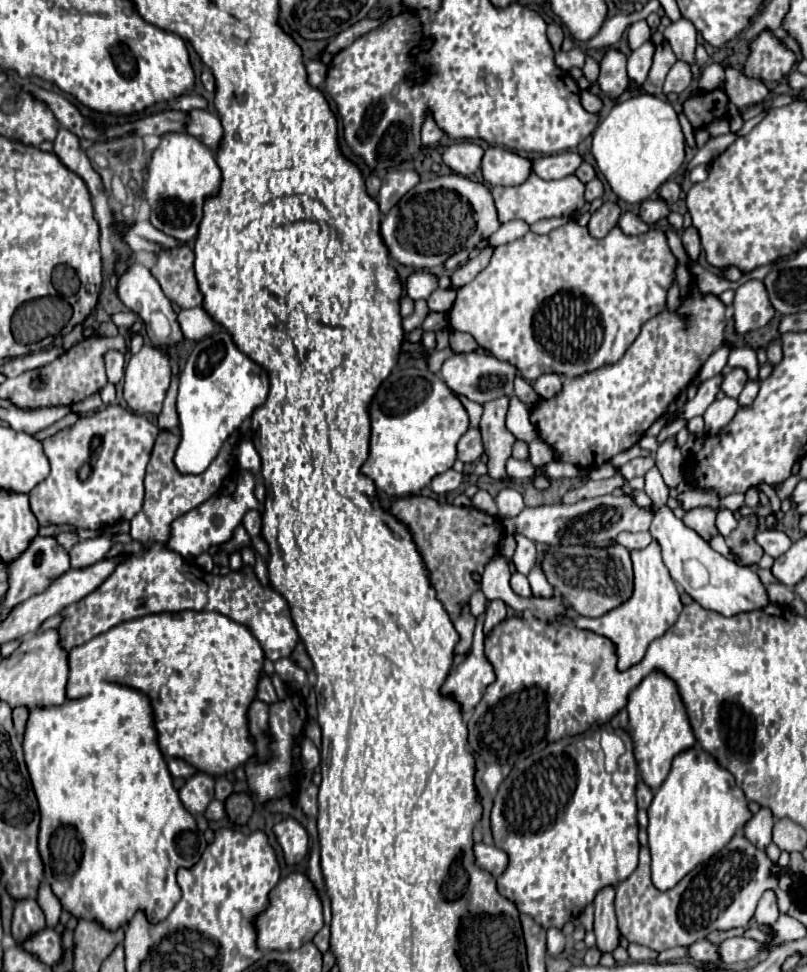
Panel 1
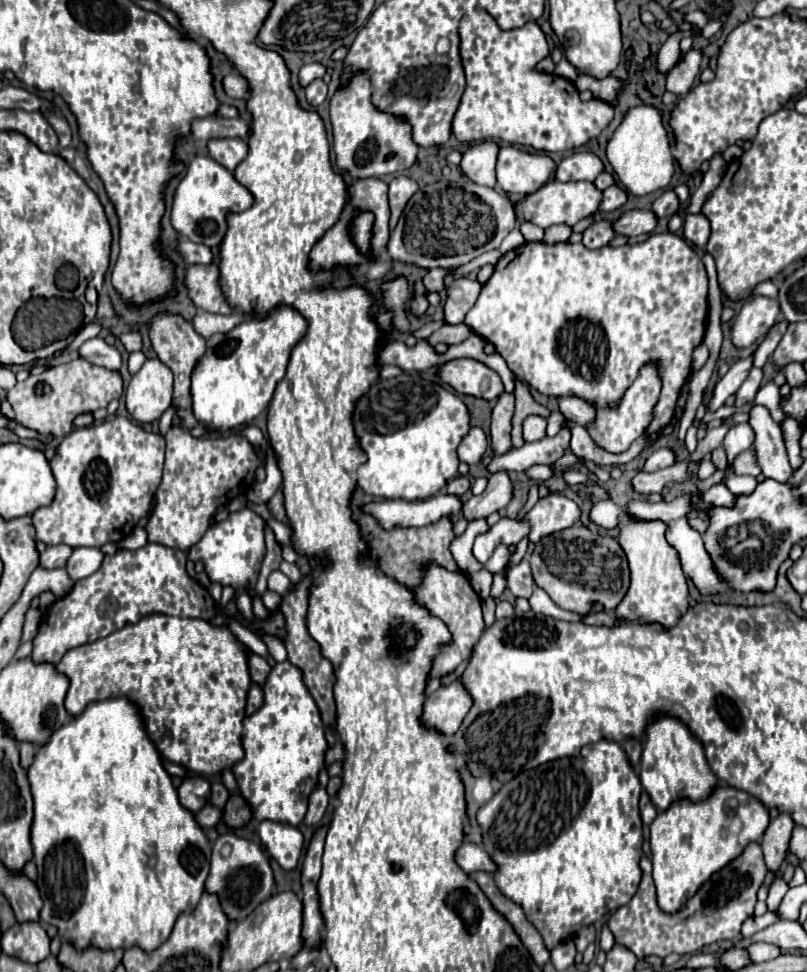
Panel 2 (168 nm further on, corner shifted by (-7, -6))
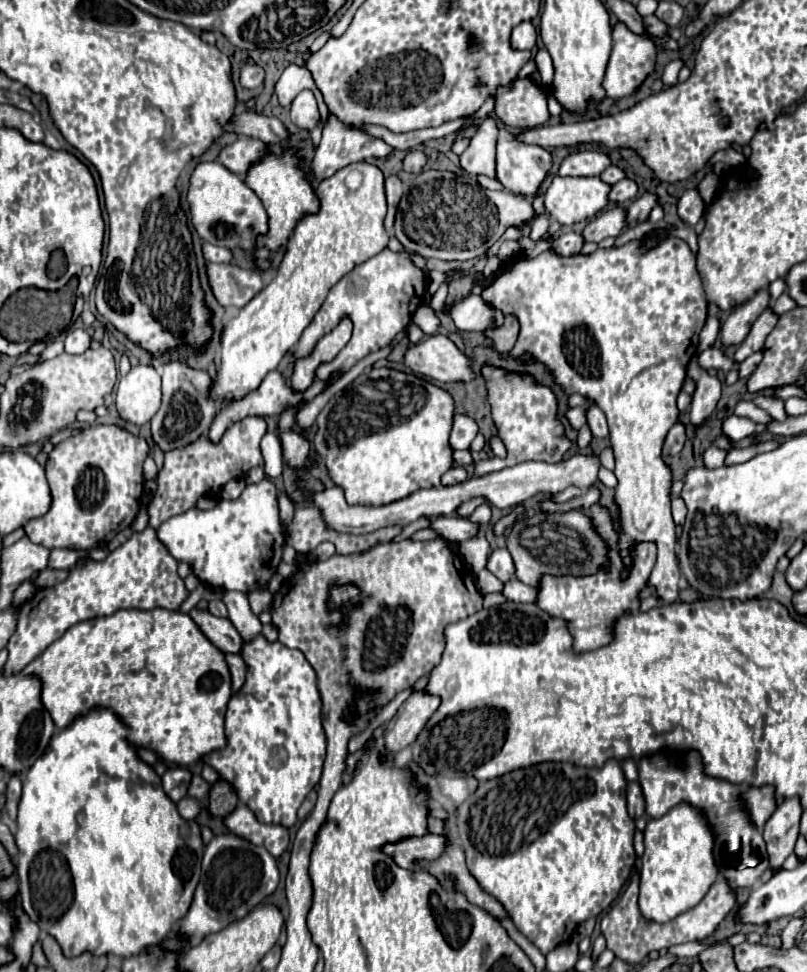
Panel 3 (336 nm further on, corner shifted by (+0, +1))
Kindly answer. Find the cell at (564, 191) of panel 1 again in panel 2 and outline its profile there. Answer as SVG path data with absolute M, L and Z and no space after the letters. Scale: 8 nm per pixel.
M550 180L534 194L528 194L526 198L514 202L516 208L516 220L518 222L532 222L540 228L550 228L554 224L570 224L574 226L578 220L596 214L600 204L600 190L592 182L558 182Z

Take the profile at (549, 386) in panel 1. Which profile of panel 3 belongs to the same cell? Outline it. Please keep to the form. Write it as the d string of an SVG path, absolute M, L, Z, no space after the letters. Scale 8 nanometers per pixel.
M593 405L593 407L587 411L587 421L589 421L589 427L591 427L593 437L597 437L597 439L605 439L605 437L609 437L609 429L607 429L605 413L603 413L597 405Z

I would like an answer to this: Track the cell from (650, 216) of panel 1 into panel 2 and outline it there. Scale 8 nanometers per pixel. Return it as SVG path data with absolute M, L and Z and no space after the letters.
M630 210L614 222L616 234L638 236L644 232L652 232L656 228L656 214L652 210Z

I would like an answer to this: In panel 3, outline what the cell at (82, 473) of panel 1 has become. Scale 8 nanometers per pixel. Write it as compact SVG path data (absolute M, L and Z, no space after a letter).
M95 425L83 429L83 433L73 435L49 453L47 459L47 481L51 487L53 503L47 515L31 519L23 529L27 537L47 549L73 549L89 551L99 545L107 545L119 531L129 527L139 511L139 499L143 495L143 459L149 455L149 445L145 439L131 435L117 425Z

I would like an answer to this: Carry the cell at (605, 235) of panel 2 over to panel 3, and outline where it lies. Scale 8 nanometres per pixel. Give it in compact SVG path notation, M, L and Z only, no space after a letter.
M567 233L567 235L557 237L557 239L551 243L551 251L553 251L555 255L561 255L561 257L577 255L577 253L581 253L581 247L583 247L581 233Z

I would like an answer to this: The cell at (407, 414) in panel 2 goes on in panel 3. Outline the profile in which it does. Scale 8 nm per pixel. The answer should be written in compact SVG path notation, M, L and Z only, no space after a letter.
M373 369L369 375L361 373L341 393L335 393L321 409L315 421L313 453L329 471L331 481L345 491L349 505L387 505L417 489L441 487L441 475L453 467L453 449L449 447L449 433L453 425L453 399L447 391L419 379L413 373L393 369Z

